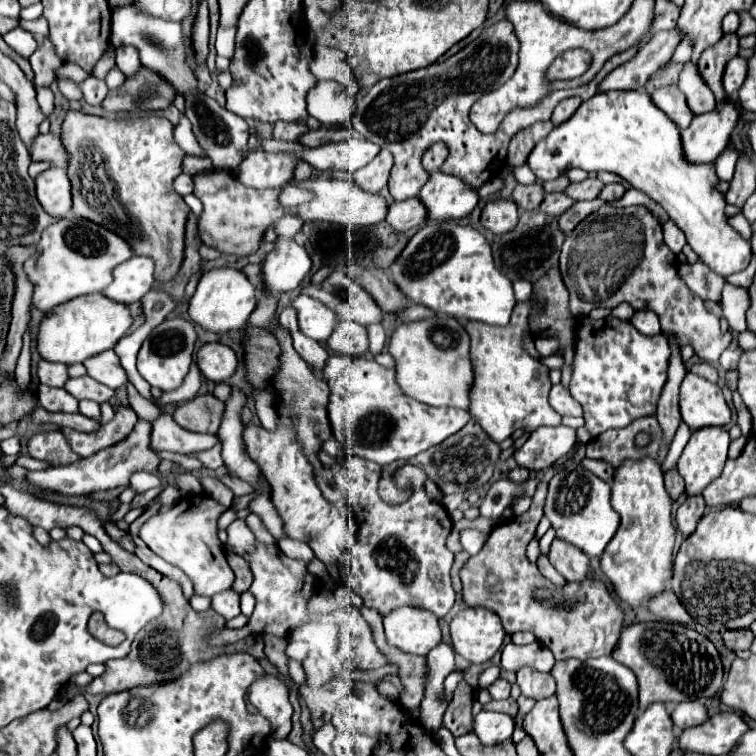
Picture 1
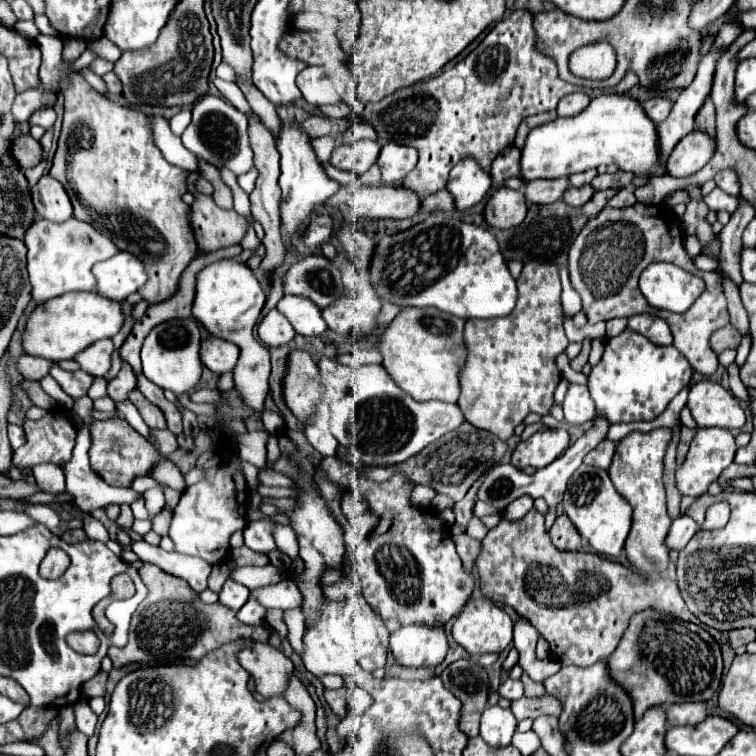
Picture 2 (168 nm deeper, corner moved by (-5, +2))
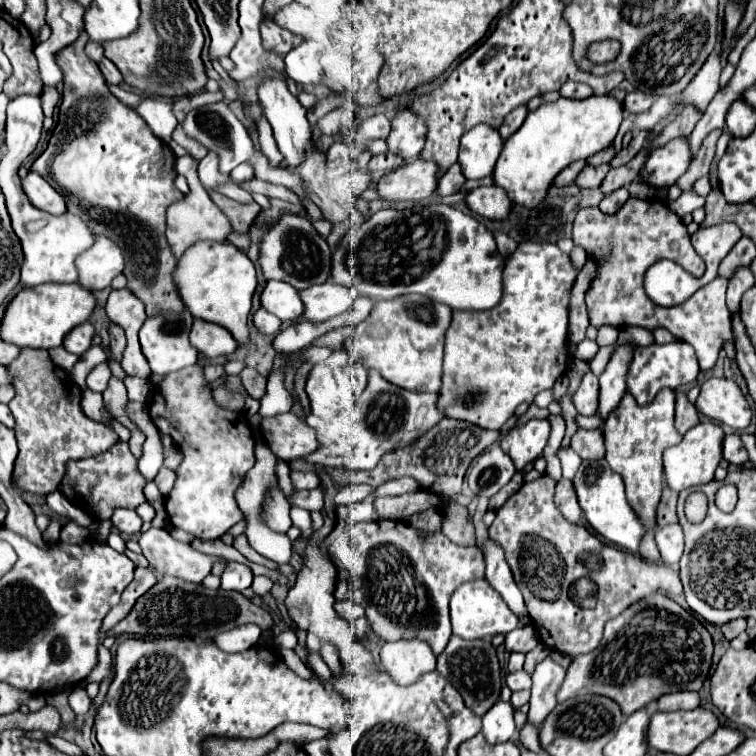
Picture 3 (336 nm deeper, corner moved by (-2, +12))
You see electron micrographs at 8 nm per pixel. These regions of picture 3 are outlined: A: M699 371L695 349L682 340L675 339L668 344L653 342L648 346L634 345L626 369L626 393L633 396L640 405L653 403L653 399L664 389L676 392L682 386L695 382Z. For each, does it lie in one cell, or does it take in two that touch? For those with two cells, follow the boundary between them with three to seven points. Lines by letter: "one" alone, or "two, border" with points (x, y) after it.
A: one

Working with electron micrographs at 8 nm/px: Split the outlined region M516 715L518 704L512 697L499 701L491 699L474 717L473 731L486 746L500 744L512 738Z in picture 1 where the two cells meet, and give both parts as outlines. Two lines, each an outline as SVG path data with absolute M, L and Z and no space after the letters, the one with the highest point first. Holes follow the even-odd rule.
M512 697L499 701L491 699L487 704L482 705L482 709L486 711L504 712L504 714L511 715L511 717L518 715L518 704Z
M481 709L474 717L473 731L480 742L491 746L511 739L515 730L514 717L504 712L486 711Z

